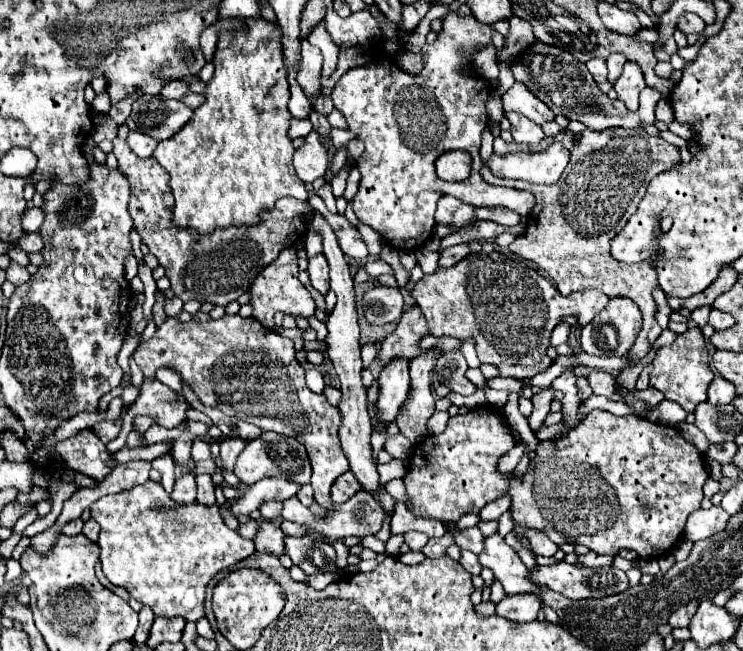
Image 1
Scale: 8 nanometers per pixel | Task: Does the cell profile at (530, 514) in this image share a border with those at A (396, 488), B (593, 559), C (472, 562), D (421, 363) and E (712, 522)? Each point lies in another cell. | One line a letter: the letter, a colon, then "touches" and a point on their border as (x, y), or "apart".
A: touches (404, 489)
B: touches (601, 554)
C: apart
D: touches (421, 438)
E: touches (691, 513)

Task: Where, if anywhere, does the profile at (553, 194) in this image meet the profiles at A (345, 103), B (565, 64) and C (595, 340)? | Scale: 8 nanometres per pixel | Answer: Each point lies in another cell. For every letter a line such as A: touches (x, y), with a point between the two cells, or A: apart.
A: touches (509, 187)
B: touches (613, 127)
C: touches (640, 313)

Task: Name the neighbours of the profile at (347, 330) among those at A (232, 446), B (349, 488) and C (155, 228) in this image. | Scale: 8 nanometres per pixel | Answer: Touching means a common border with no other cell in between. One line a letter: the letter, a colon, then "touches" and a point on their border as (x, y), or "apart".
A: apart
B: touches (356, 478)
C: touches (307, 217)

